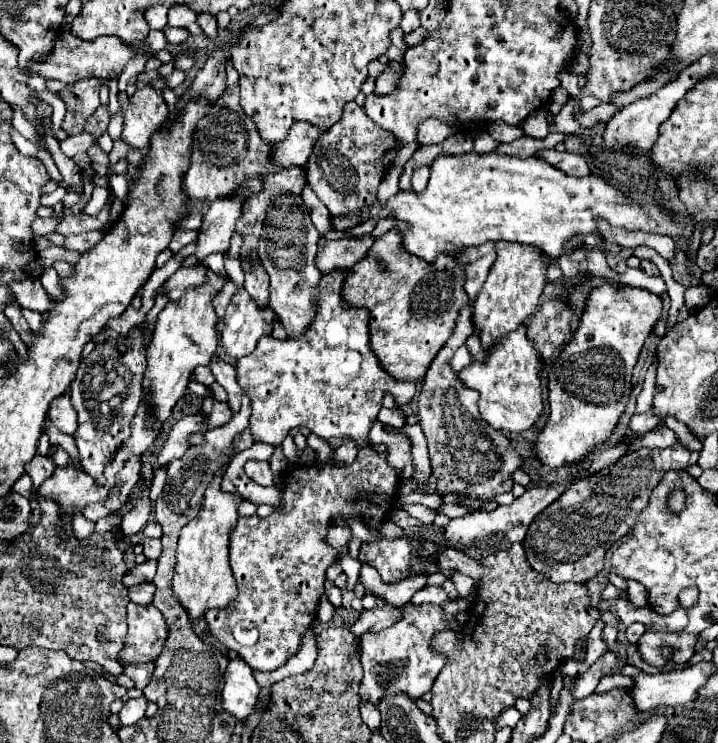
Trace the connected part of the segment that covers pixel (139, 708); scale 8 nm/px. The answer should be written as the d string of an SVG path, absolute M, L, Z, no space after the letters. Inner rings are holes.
M145 697L129 699L129 701L123 705L123 709L119 711L119 727L135 725L139 719L143 719L143 717L145 717L145 707L147 707Z

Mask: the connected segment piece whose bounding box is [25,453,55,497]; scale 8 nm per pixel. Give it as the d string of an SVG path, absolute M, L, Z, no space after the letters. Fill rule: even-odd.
M35 455L27 465L25 465L25 473L31 477L33 487L31 487L31 497L35 497L35 489L39 489L39 483L43 483L47 477L51 477L51 473L55 471L55 465L49 457L45 455Z

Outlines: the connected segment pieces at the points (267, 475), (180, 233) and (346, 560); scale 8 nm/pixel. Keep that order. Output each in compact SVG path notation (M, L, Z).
M248 461L244 466L244 471L259 485L273 485L273 473L269 469L267 461Z
M177 229L177 231L173 233L173 239L171 239L171 243L169 243L169 249L171 249L173 253L177 253L181 247L185 247L187 243L193 243L195 239L197 239L197 231Z
M345 555L341 558L340 564L342 566L343 573L348 577L347 585L349 589L353 590L359 577L361 563L358 559L354 559L350 555Z

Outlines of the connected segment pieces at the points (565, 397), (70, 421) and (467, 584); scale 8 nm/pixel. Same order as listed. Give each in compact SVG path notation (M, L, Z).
M603 283L591 291L583 315L579 319L577 331L547 369L549 419L533 443L533 455L539 461L543 461L549 467L571 465L609 439L621 413L625 411L631 393L631 371L637 363L639 351L645 339L649 337L653 325L657 323L659 315L661 315L661 297L645 289L637 289L637 287L615 289L611 283L609 285Z
M69 393L57 397L55 401L51 401L49 411L47 411L51 423L67 435L73 435L77 431L77 413L69 401Z
M451 571L451 573L453 573L451 581L453 581L453 585L455 585L459 597L461 597L461 599L469 597L471 591L473 591L473 579L467 577L467 575L461 575L461 573L457 573L457 571Z

